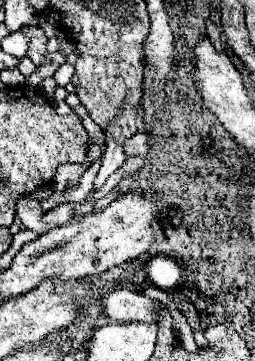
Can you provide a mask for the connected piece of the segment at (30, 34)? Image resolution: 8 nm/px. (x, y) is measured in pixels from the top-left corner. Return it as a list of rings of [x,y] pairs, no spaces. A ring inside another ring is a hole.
[[[26,26],[26,28],[20,28],[20,32],[24,32],[26,40],[28,40],[28,52],[26,56],[36,64],[36,66],[42,66],[42,62],[46,60],[46,34],[40,26]]]

